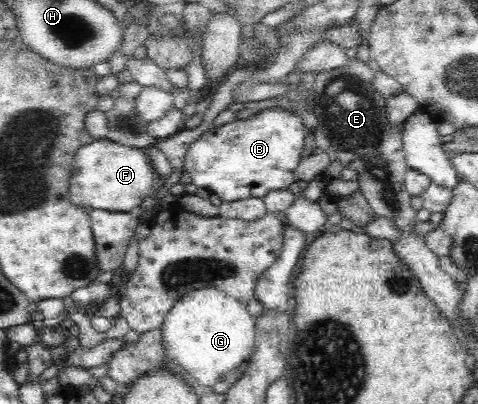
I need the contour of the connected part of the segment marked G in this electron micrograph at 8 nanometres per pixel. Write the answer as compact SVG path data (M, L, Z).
M207 286L206 288L191 289L178 298L176 304L166 315L161 326L164 345L168 355L178 364L178 369L186 369L200 385L212 387L221 382L228 372L248 363L250 354L255 348L255 318L247 306L238 299L230 297L221 289Z

